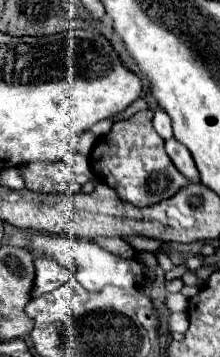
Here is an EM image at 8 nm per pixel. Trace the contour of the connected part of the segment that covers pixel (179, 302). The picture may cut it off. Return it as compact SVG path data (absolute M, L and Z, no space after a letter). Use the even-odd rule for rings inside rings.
M168 294L166 296L166 306L172 312L186 312L188 310L188 298L182 294Z

